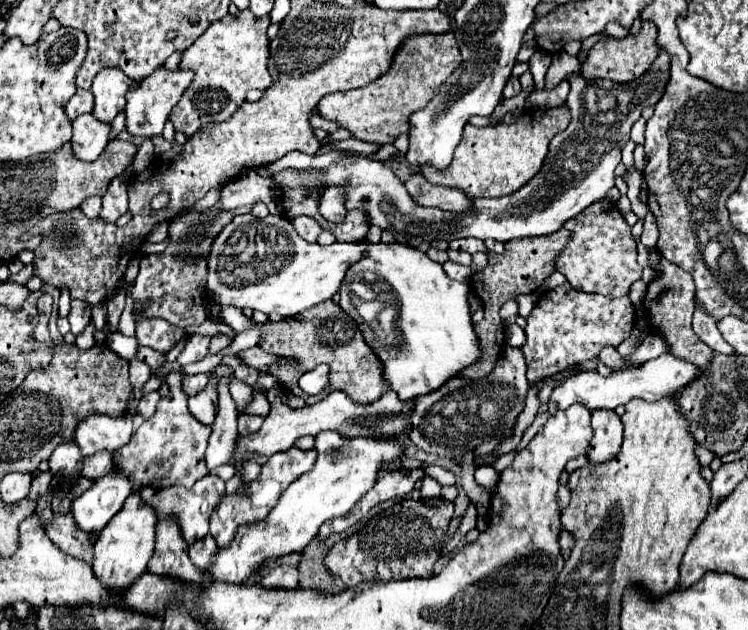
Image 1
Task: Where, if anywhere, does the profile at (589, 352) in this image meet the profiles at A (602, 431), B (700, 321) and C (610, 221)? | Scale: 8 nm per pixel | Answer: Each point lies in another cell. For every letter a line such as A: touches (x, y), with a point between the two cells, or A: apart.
A: apart
B: apart
C: touches (594, 292)

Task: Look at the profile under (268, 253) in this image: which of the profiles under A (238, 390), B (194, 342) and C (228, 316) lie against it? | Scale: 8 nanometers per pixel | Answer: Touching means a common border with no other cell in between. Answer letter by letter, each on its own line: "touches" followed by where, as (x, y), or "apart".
A: apart
B: apart
C: touches (232, 306)

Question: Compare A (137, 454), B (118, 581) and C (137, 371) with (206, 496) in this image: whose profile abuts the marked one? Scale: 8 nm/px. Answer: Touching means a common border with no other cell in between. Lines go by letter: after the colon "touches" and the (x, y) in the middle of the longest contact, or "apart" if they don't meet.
A: touches (182, 485)
B: touches (153, 509)
C: apart

